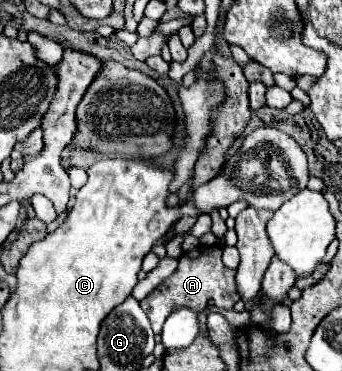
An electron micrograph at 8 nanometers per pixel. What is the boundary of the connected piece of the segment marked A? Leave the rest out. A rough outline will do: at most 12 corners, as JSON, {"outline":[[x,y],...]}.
{"outline":[[197,247],[141,301],[161,333],[175,309],[241,299],[221,247]]}

